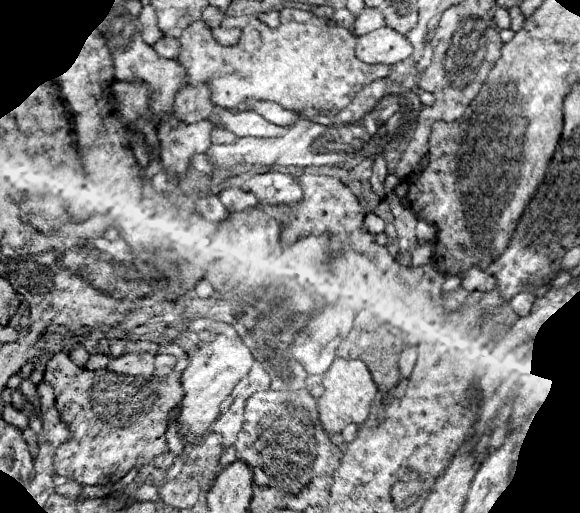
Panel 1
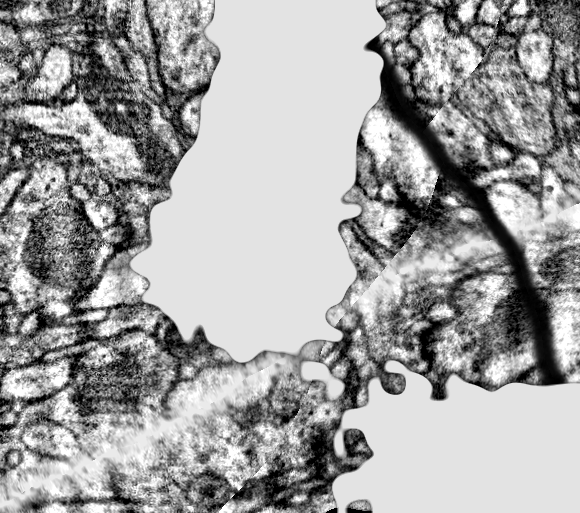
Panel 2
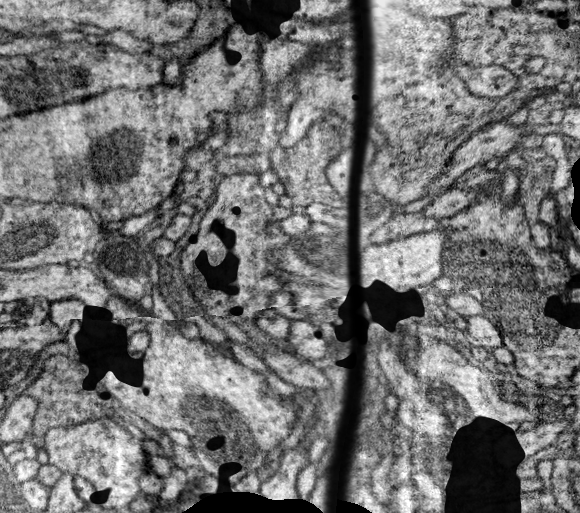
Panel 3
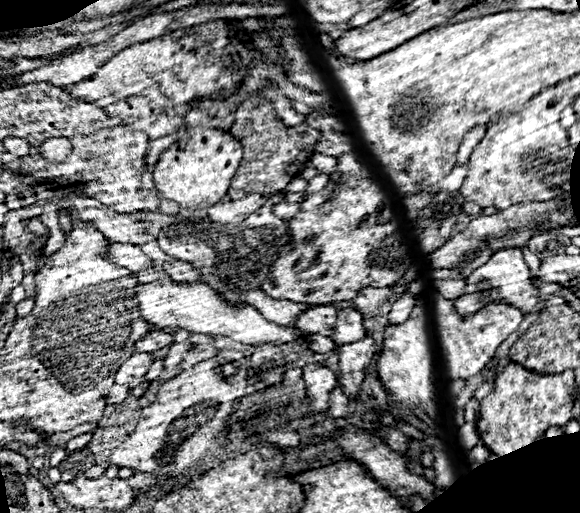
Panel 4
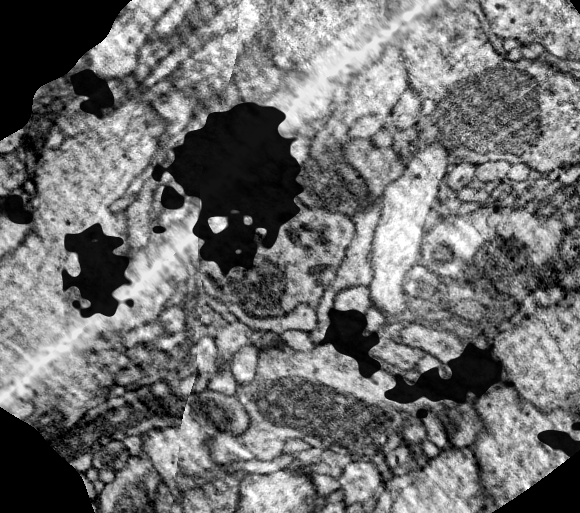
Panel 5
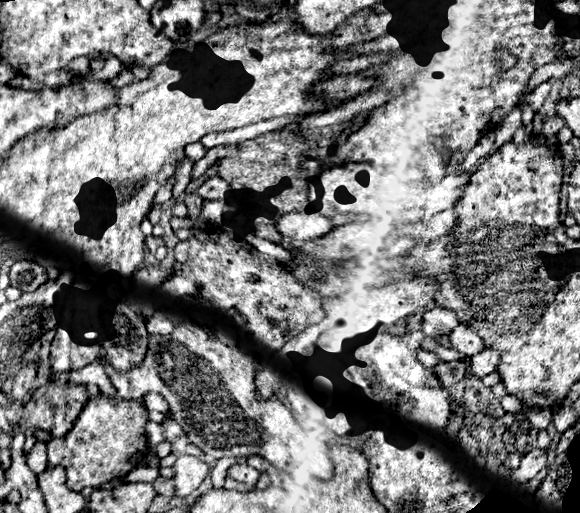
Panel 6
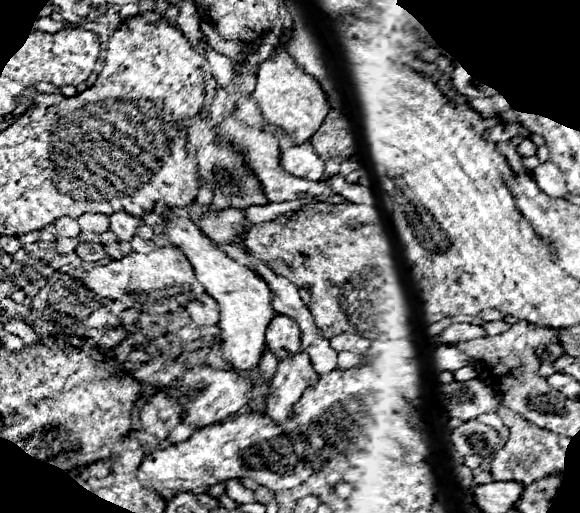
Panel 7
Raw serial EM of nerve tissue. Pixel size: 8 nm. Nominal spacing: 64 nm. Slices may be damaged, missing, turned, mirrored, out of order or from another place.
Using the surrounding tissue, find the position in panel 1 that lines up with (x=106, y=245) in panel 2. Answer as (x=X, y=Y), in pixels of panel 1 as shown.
(x=168, y=371)

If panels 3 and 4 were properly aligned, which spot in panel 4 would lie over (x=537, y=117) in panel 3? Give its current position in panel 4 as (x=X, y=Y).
(x=25, y=197)

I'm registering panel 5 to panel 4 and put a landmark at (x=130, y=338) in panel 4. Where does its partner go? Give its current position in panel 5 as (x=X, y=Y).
(x=473, y=150)

